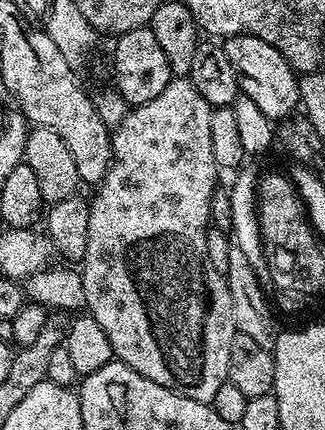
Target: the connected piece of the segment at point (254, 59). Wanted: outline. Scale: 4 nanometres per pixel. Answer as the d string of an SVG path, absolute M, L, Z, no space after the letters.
M236 34L232 38L225 38L222 42L226 56L236 73L236 83L240 85L240 93L250 96L254 104L267 118L279 120L291 118L297 113L300 101L301 79L286 56L274 48L274 44L266 44L266 40L258 40L258 36Z

